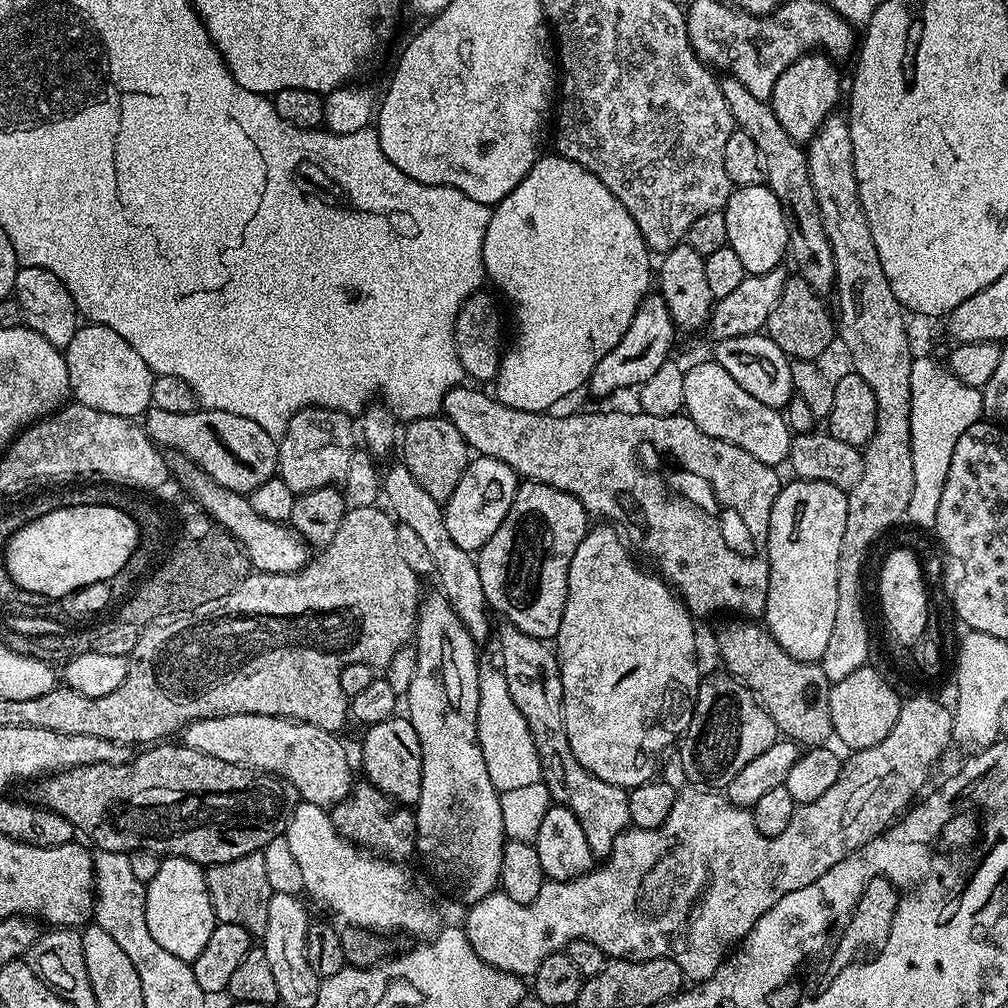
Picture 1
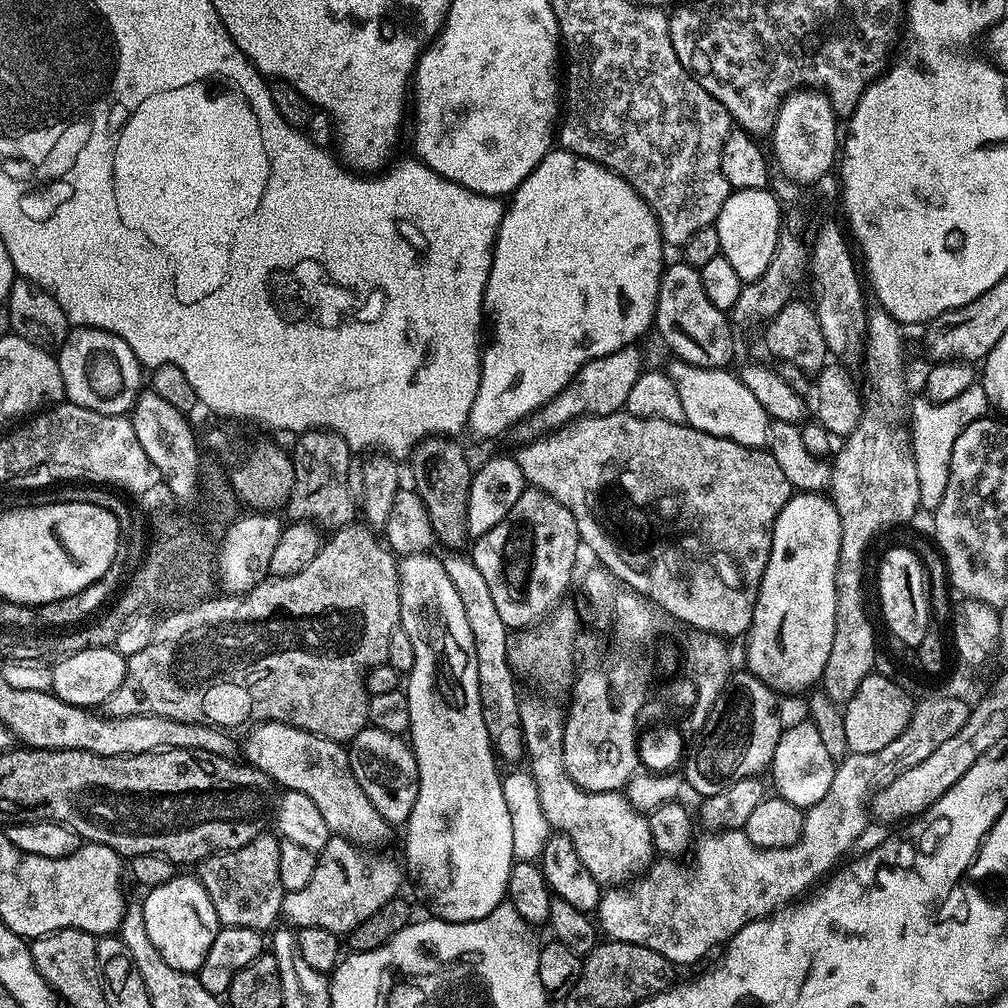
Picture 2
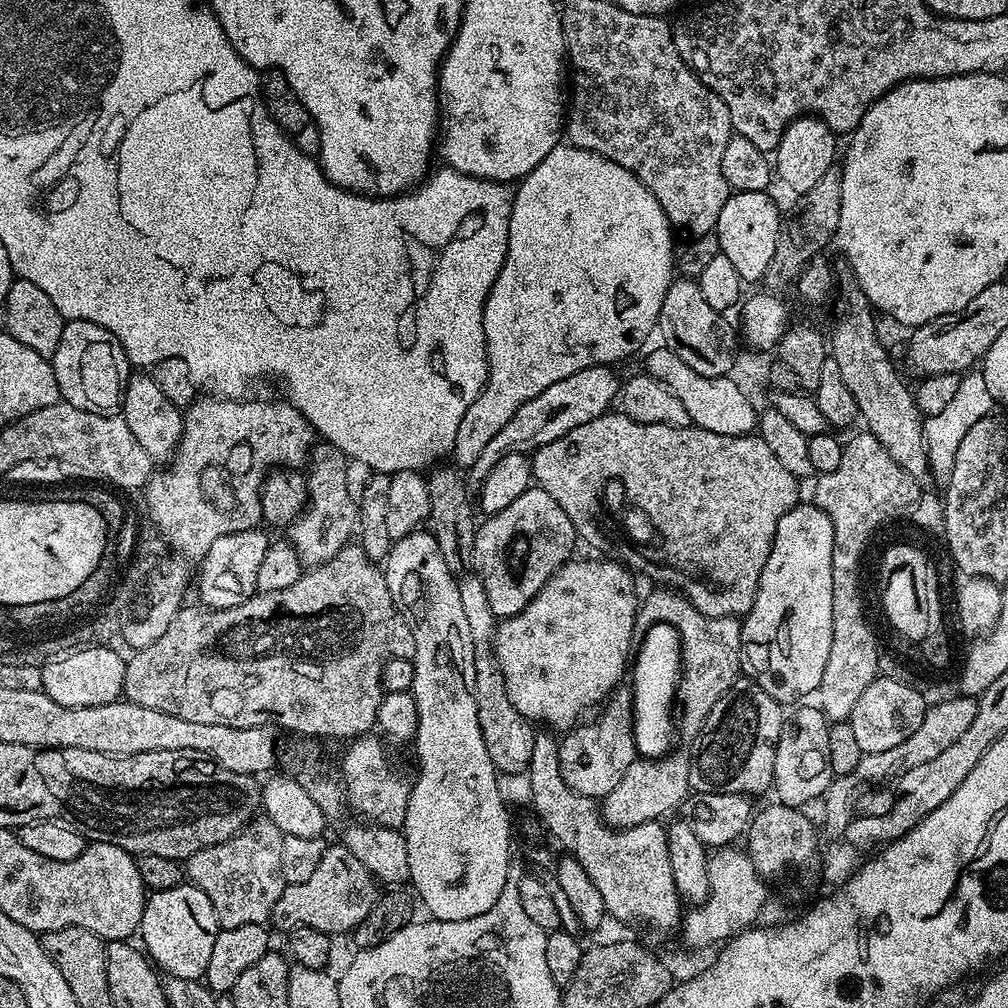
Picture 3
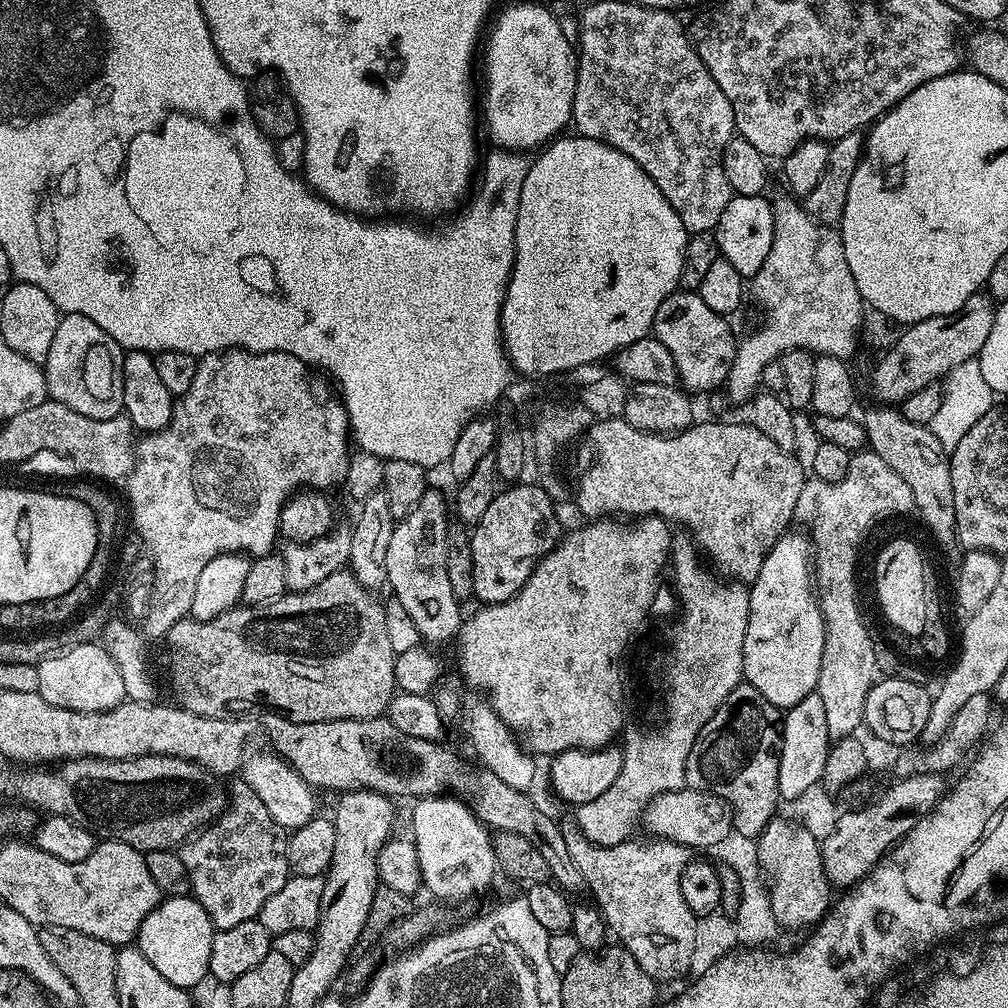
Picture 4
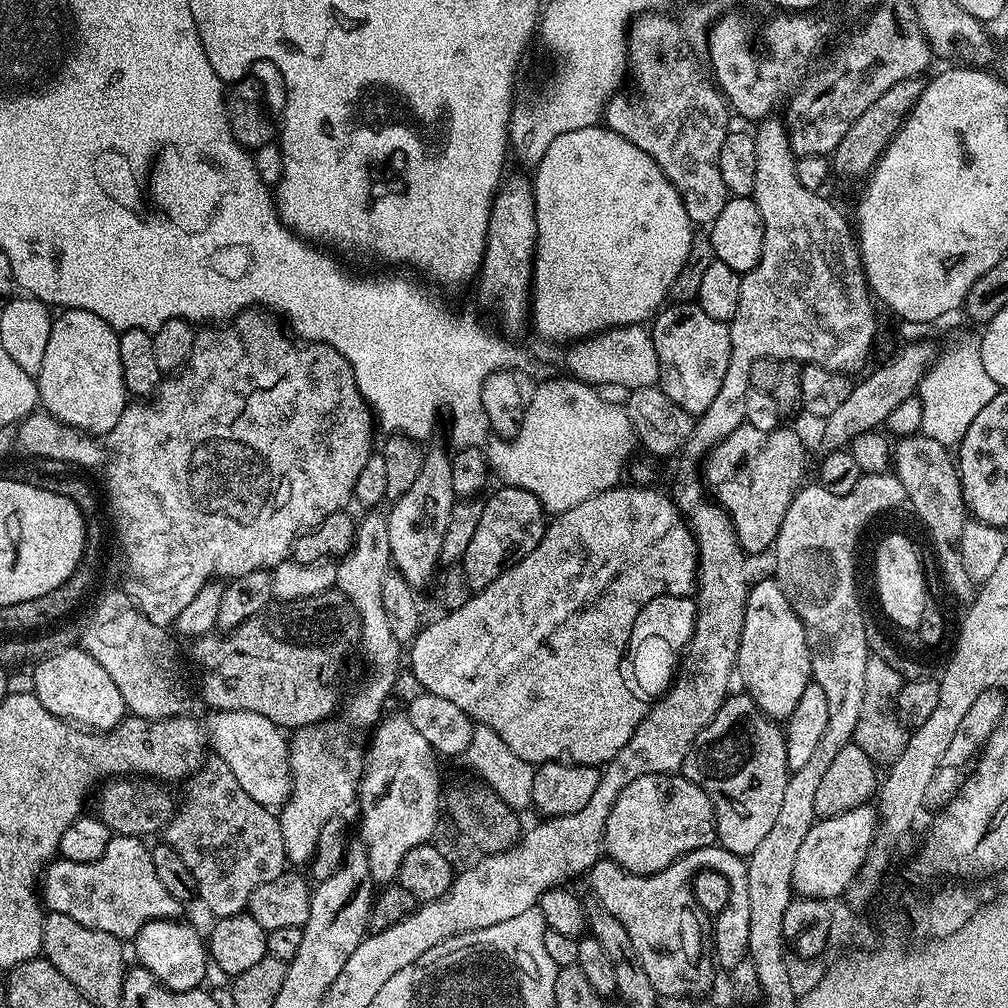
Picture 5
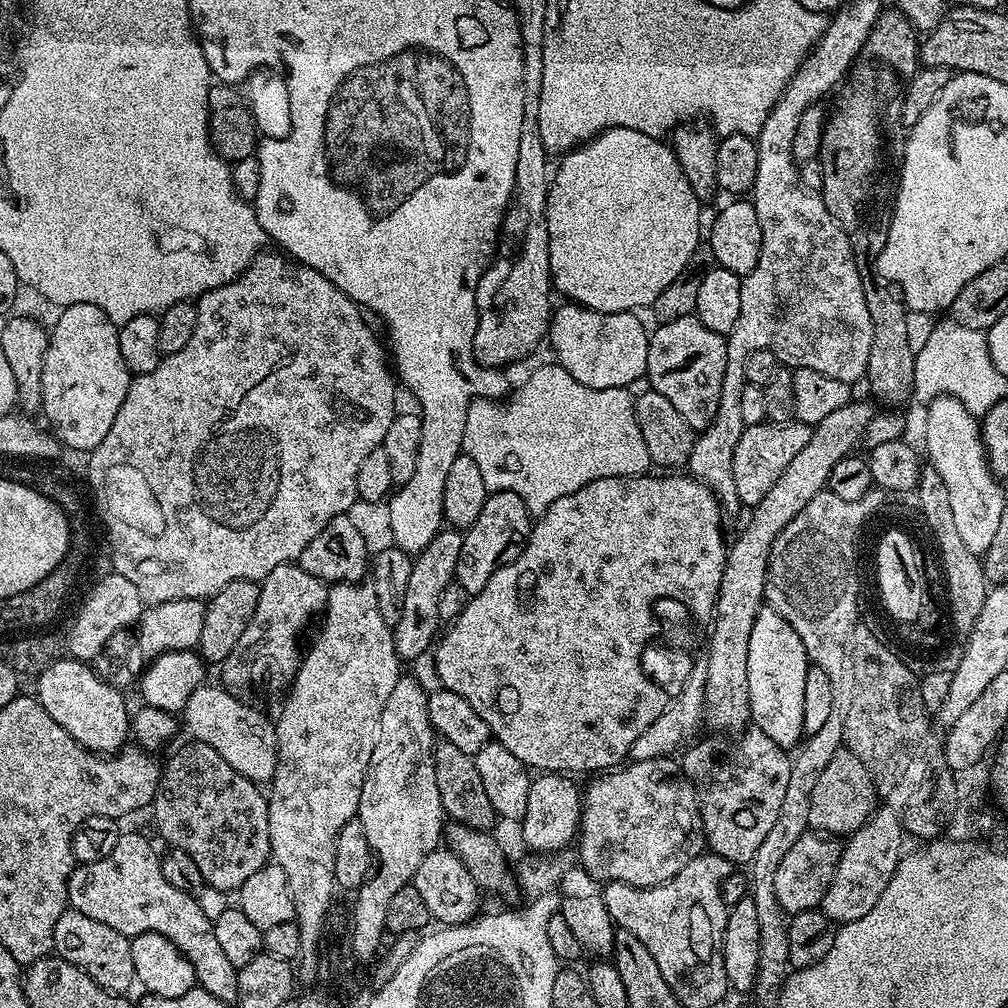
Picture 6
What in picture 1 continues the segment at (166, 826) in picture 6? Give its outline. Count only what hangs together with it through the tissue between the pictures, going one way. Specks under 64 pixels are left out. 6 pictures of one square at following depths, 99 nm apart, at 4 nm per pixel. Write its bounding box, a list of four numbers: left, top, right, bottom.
[204,852,272,938]

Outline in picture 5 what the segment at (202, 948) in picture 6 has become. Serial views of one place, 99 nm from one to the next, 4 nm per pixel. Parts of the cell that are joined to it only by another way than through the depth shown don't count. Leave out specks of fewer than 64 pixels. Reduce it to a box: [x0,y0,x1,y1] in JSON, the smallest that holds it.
[42,835,182,942]

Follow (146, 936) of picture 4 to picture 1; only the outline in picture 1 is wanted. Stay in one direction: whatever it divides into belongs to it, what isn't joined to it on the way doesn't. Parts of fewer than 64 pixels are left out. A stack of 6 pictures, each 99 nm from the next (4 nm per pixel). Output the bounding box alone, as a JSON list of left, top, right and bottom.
[146,856,218,962]

